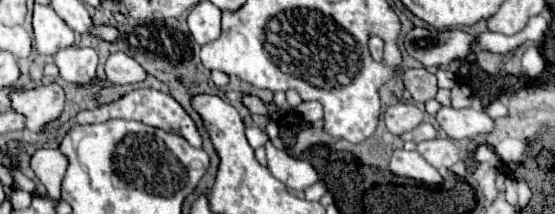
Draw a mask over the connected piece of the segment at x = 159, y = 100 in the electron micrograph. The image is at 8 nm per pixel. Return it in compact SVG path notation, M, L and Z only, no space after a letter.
M135 89L129 95L121 97L119 101L107 103L103 107L95 107L91 111L81 111L79 117L77 117L79 123L103 123L103 121L109 121L109 119L139 121L139 123L145 123L145 125L151 125L151 127L159 127L159 129L165 129L165 131L181 133L193 147L201 147L203 145L195 121L185 113L185 109L171 95L161 93L157 89Z

